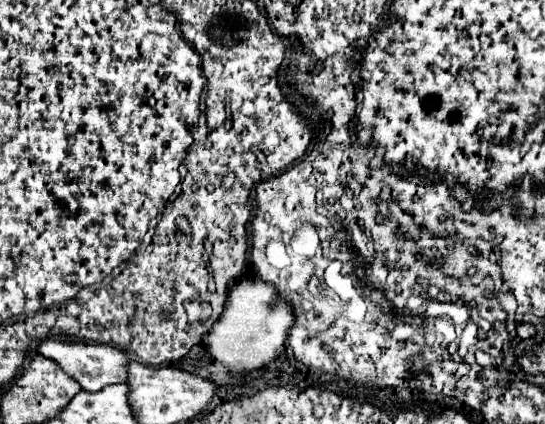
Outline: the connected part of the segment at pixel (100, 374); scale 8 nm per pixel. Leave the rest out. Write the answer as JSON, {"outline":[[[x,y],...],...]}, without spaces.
{"outline":[[[44,339],[38,347],[38,353],[46,355],[46,357],[54,359],[58,365],[62,365],[62,371],[66,371],[74,381],[78,381],[84,391],[102,391],[102,387],[106,387],[106,385],[126,383],[128,359],[122,351],[118,351],[110,345],[84,345],[82,341],[62,343],[56,339]]]}

